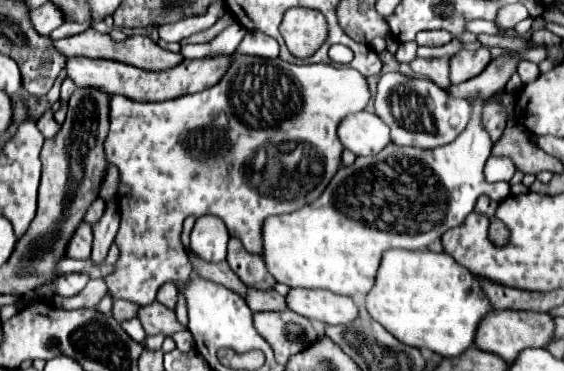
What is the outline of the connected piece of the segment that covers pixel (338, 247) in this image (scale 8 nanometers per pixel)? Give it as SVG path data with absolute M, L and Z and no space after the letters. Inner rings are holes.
M470 98L472 114L470 124L464 132L450 144L438 146L434 150L408 148L398 144L388 144L378 156L360 156L350 166L340 166L336 176L330 180L322 196L292 214L270 216L262 224L262 258L266 270L276 282L290 288L324 288L342 296L366 296L374 286L380 256L386 248L408 248L424 250L436 238L440 238L448 228L462 224L462 220L474 210L480 194L486 194L496 202L510 195L508 182L488 183L484 180L482 168L492 152L492 140L482 126L482 98ZM374 222L386 222L390 230L380 230Z

